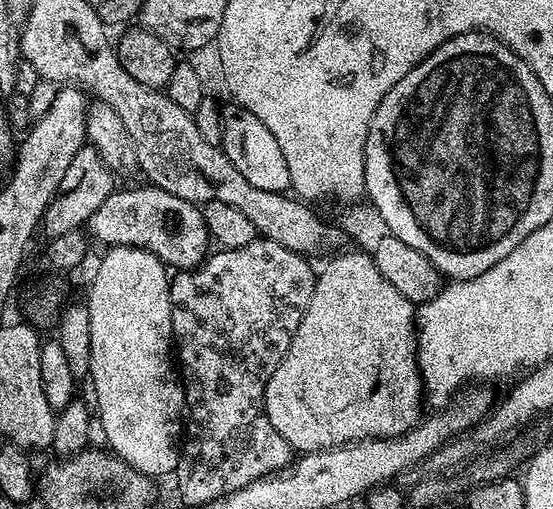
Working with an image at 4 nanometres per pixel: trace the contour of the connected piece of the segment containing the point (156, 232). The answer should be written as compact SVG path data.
M157 186L146 187L120 187L111 192L109 198L105 198L105 202L101 202L101 206L97 206L88 218L85 225L88 237L92 241L100 240L103 246L143 248L171 270L198 268L209 255L207 244L212 243L202 207Z

